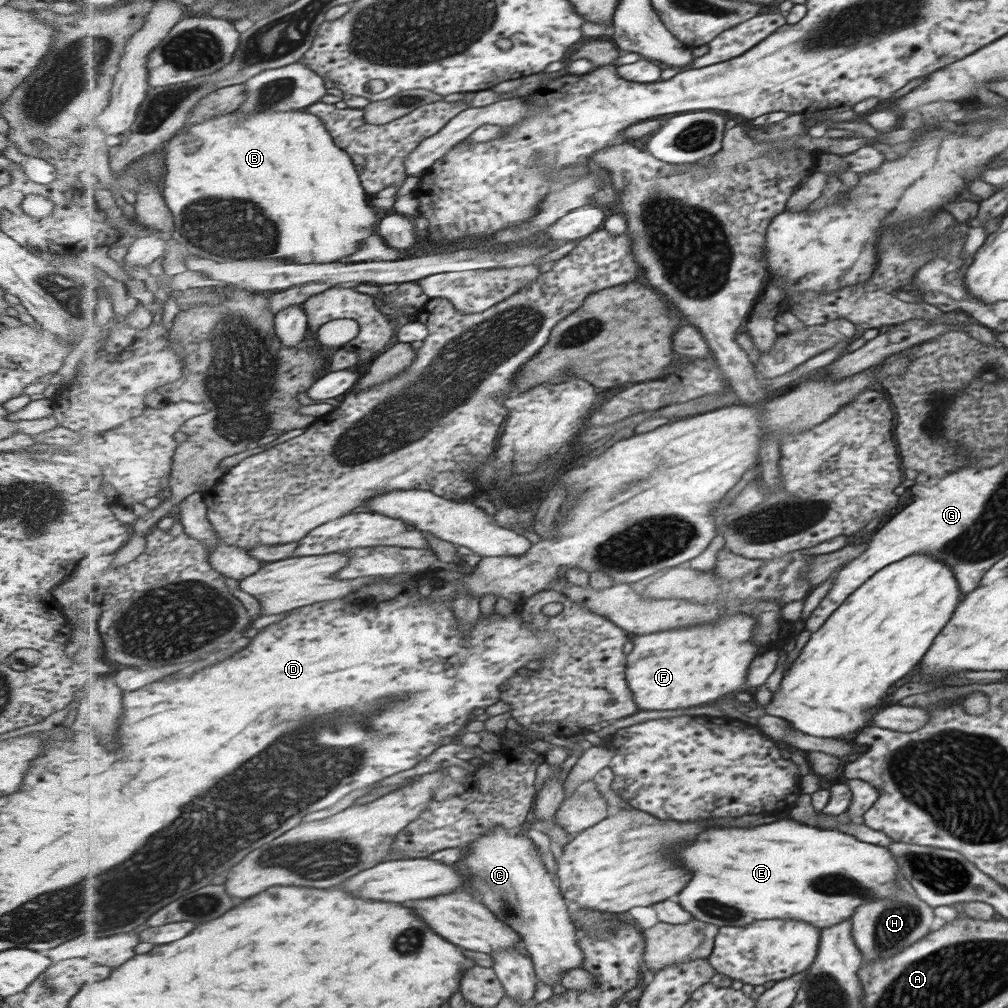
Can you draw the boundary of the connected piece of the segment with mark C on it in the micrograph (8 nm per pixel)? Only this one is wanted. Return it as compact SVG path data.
M495 825L470 842L466 856L457 864L461 874L469 874L471 886L493 908L497 919L522 936L533 959L539 980L546 986L562 986L562 974L583 966L584 952L578 944L579 931L569 916L559 881L539 860L533 841Z

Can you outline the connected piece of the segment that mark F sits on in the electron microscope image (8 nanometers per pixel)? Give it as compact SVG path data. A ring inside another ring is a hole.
M747 614L725 618L719 624L697 628L674 628L653 634L631 635L633 650L628 654L627 679L633 691L634 701L642 710L677 710L715 702L747 684L749 664L757 654L757 646L751 644L751 630L755 620Z

